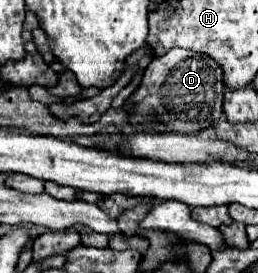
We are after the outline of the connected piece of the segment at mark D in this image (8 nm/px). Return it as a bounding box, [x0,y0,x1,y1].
[125,49,223,133]

